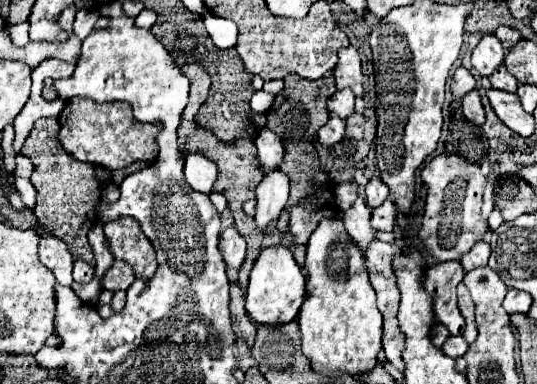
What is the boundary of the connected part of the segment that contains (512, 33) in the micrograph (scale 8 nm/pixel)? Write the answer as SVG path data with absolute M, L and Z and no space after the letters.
M497 27L495 29L495 35L499 37L499 41L503 43L503 47L505 47L505 51L509 51L511 47L515 47L515 43L519 43L521 41L521 33L517 31L517 29L511 29L511 27Z

